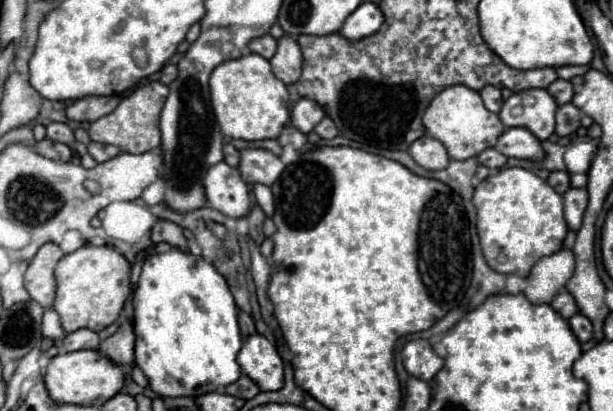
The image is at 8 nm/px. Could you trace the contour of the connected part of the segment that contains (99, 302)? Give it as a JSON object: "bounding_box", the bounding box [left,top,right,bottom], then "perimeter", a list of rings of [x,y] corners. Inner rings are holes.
{"bounding_box":[54,246,132,332],"perimeter":[[[82,246],[58,262],[56,284],[58,290],[54,310],[60,314],[62,328],[66,332],[80,328],[100,332],[118,318],[126,298],[132,292],[130,262],[120,252],[112,250],[112,246]]]}

